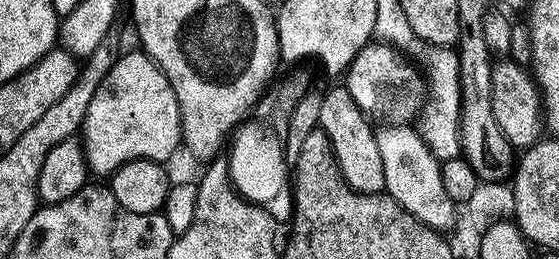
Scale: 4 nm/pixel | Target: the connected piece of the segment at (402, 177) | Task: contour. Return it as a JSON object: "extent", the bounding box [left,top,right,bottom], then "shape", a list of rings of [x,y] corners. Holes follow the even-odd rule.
{"extent":[383,126,458,230],"shape":[[[411,126],[407,132],[396,132],[393,127],[393,136],[385,136],[383,174],[385,192],[419,222],[438,230],[446,230],[458,223],[458,205],[453,203],[443,186],[441,161],[434,156],[416,127]],[[389,160],[393,160],[393,164],[389,164]]]}

